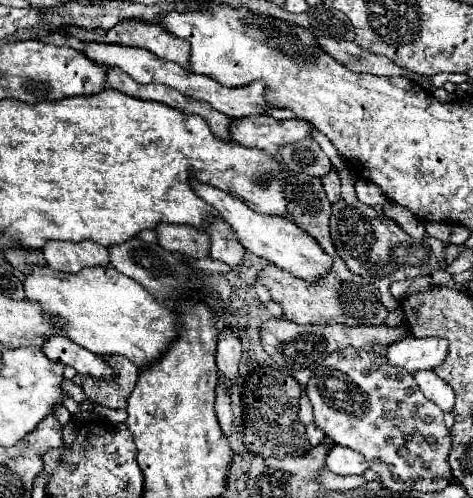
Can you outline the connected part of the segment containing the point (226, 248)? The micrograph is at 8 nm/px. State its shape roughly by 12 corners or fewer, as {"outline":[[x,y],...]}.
{"outline":[[218,221],[208,229],[212,259],[232,267],[244,263],[246,249]]}

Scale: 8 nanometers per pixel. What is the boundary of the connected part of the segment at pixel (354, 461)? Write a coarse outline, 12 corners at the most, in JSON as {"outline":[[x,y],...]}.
{"outline":[[332,447],[326,465],[338,475],[362,475],[368,463],[360,453]]}

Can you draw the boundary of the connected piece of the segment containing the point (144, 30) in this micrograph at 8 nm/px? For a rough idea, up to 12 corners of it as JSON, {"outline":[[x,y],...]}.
{"outline":[[124,21],[72,35],[86,43],[148,49],[188,69],[190,45],[160,25]]}

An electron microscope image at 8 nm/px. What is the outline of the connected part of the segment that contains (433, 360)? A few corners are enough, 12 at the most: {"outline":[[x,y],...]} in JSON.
{"outline":[[408,337],[388,347],[388,361],[408,373],[438,367],[448,341]]}

